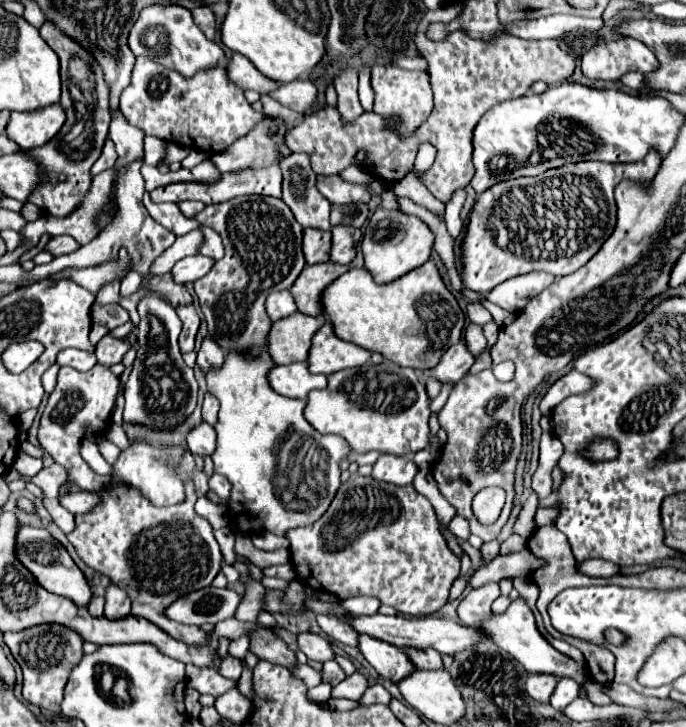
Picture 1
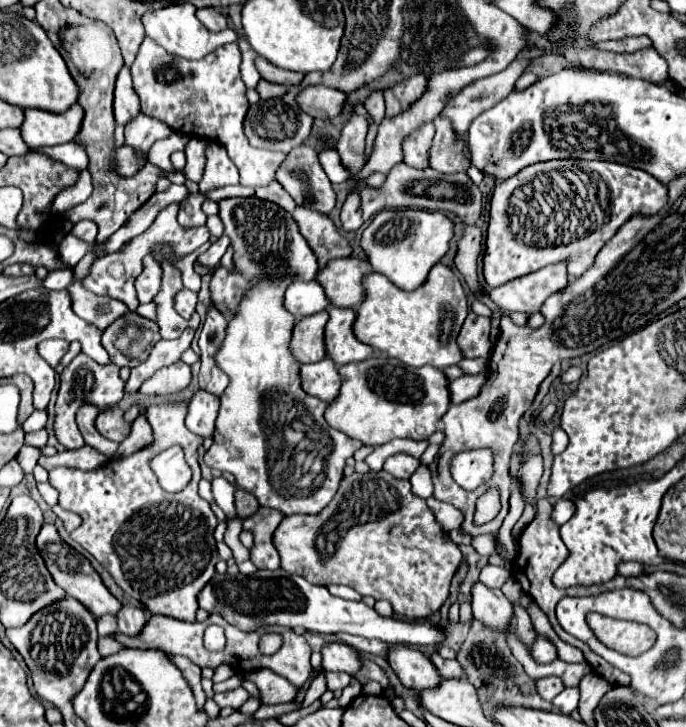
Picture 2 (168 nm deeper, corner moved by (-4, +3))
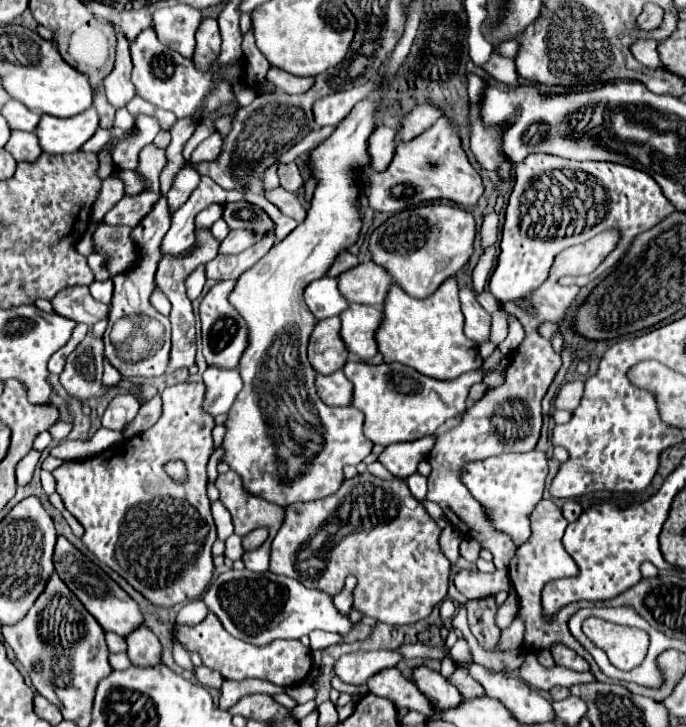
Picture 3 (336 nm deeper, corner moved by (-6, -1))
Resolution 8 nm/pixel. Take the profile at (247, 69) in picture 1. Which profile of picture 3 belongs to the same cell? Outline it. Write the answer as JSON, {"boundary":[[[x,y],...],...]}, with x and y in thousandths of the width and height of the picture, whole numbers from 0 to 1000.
{"boundary":[[[394,92],[388,109],[394,114],[399,114],[408,125],[426,128],[426,131],[429,128],[431,131],[434,128],[446,128],[458,117],[458,106],[431,106],[431,103],[423,103],[423,100],[411,98],[411,95],[402,95],[402,92]]]}

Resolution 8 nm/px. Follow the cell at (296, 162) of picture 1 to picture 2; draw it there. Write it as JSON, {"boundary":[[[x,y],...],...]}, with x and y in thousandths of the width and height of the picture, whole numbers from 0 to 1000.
{"boundary":[[[437,199],[420,210],[414,224],[402,235],[402,249],[423,265],[431,282],[481,293],[490,279],[484,254],[464,224],[464,213],[455,202]]]}

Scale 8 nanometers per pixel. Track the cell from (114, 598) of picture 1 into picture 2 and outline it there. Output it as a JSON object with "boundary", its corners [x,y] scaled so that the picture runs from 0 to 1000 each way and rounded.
{"boundary":[[[181,832],[172,843],[172,865],[178,873],[187,873],[187,876],[204,873],[204,868],[210,865],[210,857],[213,857],[213,846],[207,843],[207,838],[195,832]]]}

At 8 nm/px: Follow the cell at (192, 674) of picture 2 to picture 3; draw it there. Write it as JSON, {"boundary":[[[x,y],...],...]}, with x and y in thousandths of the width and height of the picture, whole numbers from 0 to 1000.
{"boundary":[[[181,895],[181,898],[160,898],[160,915],[163,915],[163,920],[184,920],[184,917],[190,917],[190,906],[187,906],[187,898]]]}

